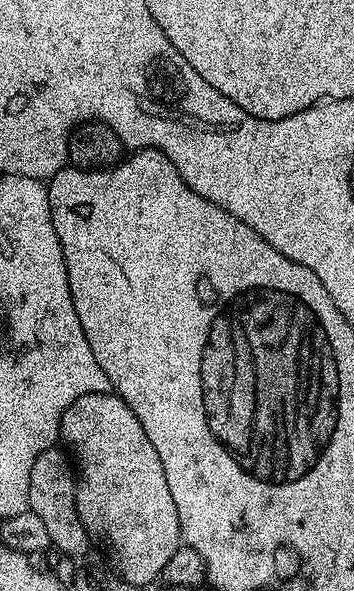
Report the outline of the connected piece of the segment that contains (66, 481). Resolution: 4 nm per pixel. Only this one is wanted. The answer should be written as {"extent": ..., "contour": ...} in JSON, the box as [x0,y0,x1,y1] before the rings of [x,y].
{"extent":[28,447,90,558],"contour":[[[59,447],[47,448],[45,452],[38,454],[38,458],[34,458],[34,466],[30,469],[28,506],[46,525],[51,547],[57,548],[65,557],[80,558],[88,548],[90,535],[76,513],[75,492],[78,476],[74,471],[73,461],[67,455],[64,457],[60,451]]]}

